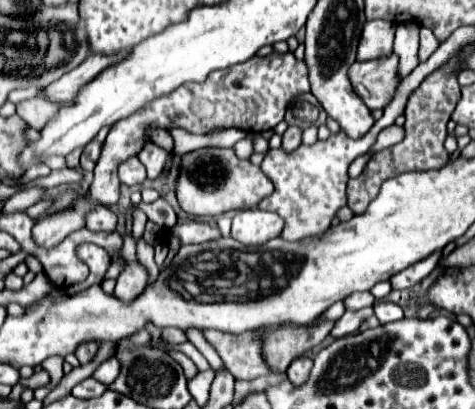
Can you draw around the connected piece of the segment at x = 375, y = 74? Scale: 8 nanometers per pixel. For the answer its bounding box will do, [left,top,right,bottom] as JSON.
[349,54,399,108]

